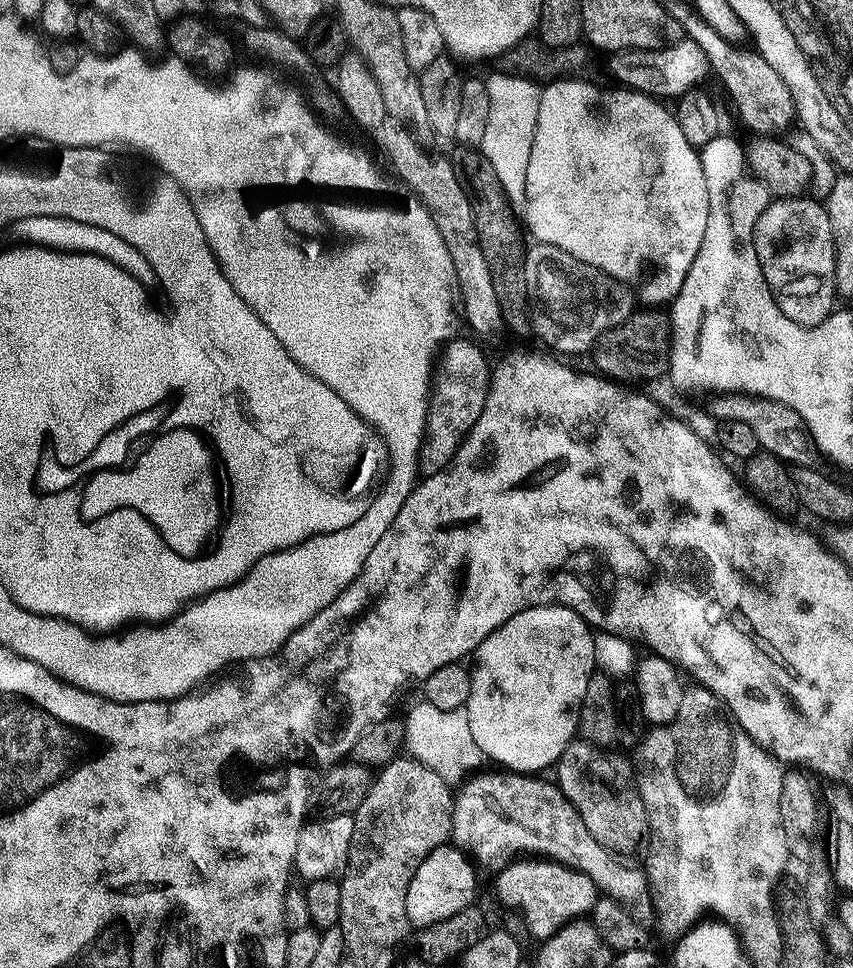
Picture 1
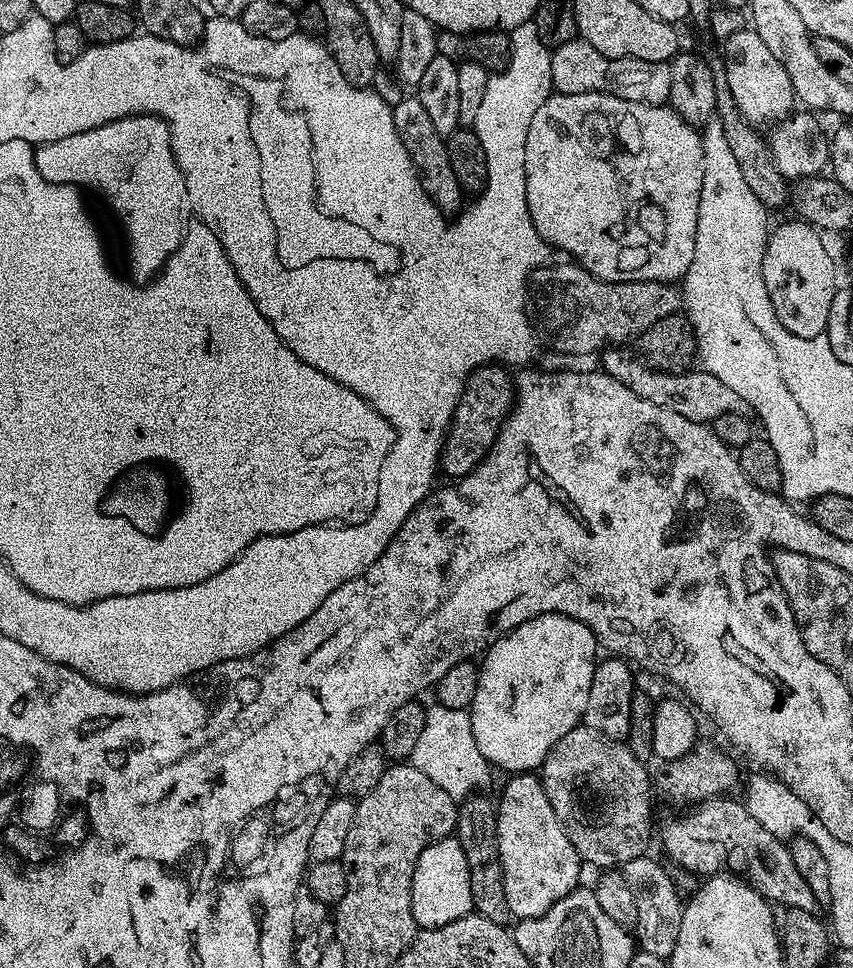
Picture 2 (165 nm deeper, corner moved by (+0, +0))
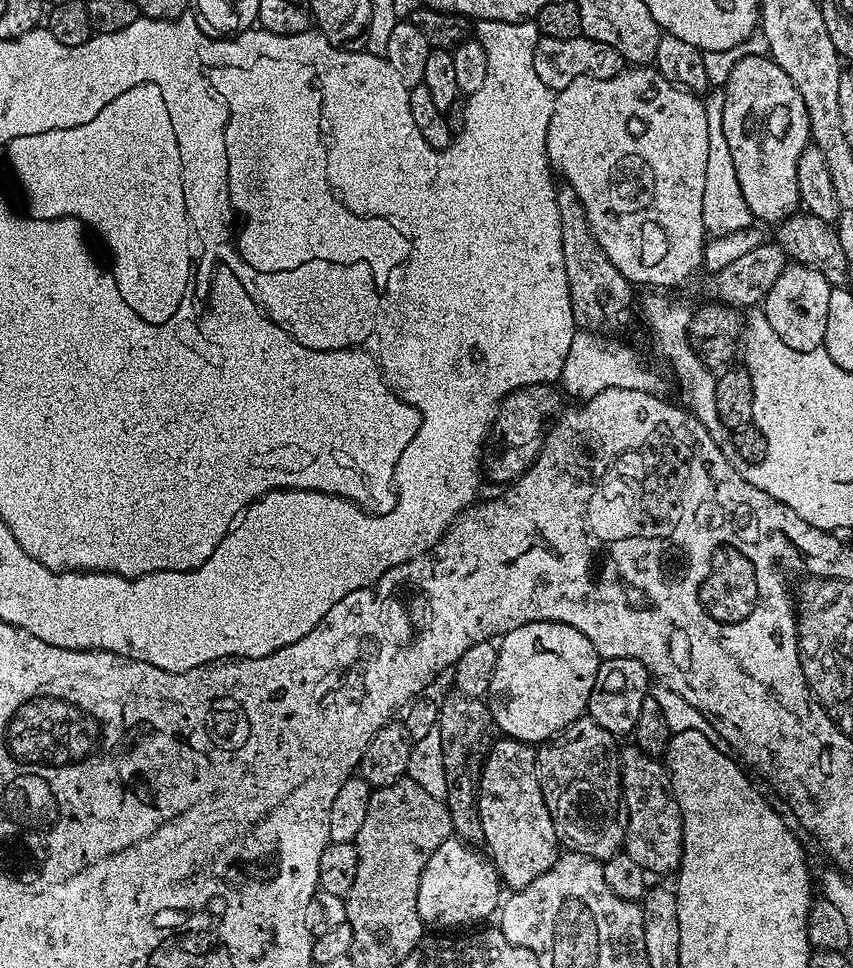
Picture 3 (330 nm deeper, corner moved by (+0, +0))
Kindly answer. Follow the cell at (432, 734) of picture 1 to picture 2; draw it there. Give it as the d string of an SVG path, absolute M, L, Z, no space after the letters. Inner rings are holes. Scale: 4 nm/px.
M434 704L426 710L426 714L421 737L409 756L410 763L457 802L484 789L482 787L489 782L492 770L474 740L471 713L467 709L454 710L453 707Z

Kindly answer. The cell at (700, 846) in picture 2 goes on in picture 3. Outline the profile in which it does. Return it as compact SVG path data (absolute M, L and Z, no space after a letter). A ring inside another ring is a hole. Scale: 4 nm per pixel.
M635 746L629 748L621 747L620 754L620 789L624 791L624 804L628 807L628 825L624 835L624 846L622 851L630 854L638 866L642 866L645 872L656 876L668 876L680 871L682 863L682 834L683 818L680 816L680 807L676 805L670 791L669 781L666 779L666 768L657 757L648 756Z

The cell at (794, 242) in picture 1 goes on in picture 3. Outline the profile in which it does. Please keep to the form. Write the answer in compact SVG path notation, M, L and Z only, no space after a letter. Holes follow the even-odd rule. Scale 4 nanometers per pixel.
M789 263L762 301L762 311L766 314L766 322L770 322L770 330L774 330L774 334L778 334L790 350L813 352L821 347L826 334L826 314L829 313L832 289L832 284L818 270Z

